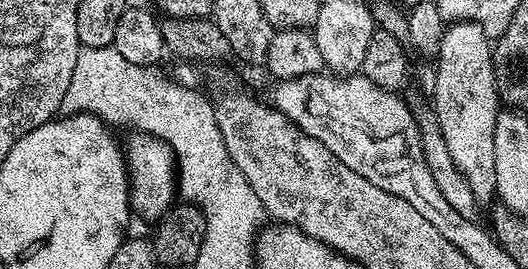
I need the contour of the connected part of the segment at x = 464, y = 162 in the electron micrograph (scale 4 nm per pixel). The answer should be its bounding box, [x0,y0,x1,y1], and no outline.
[431,22,499,204]

